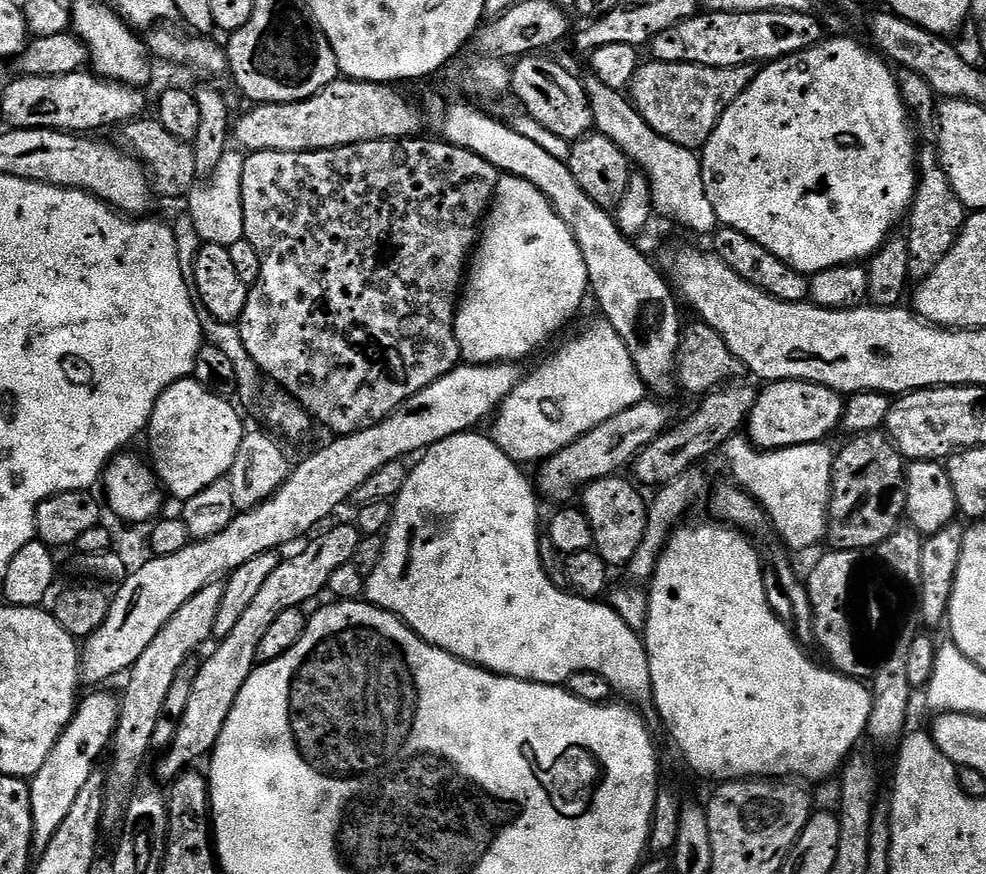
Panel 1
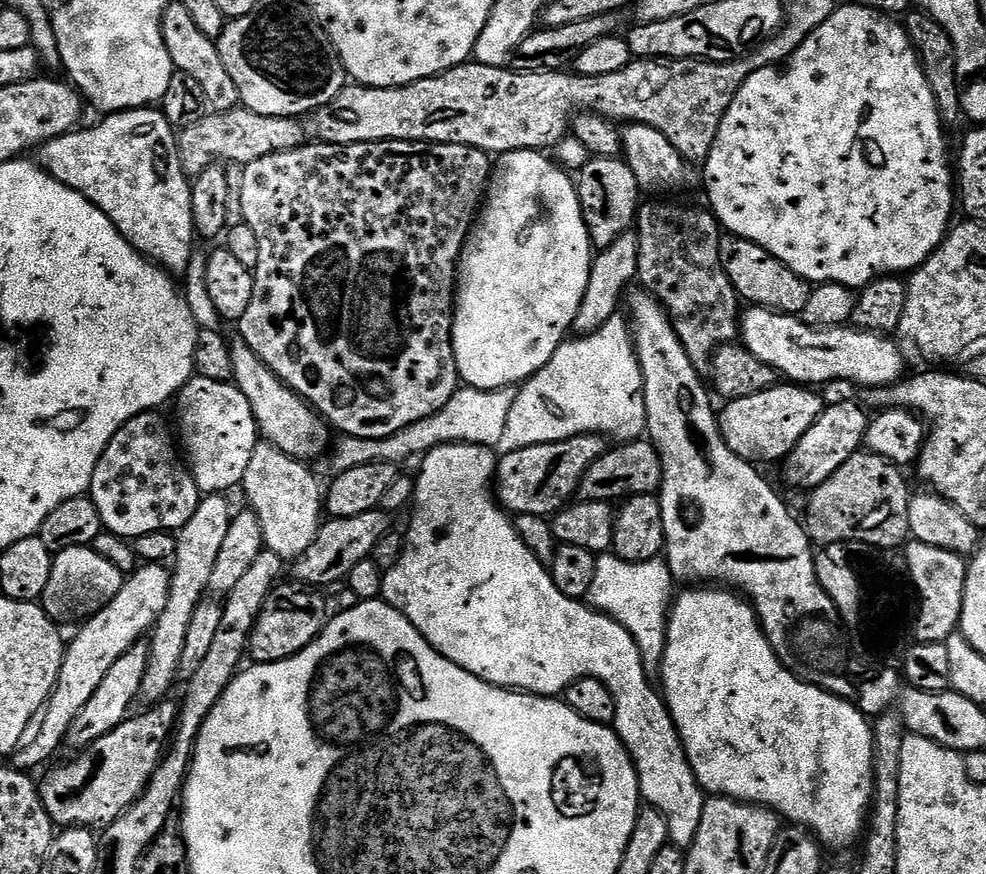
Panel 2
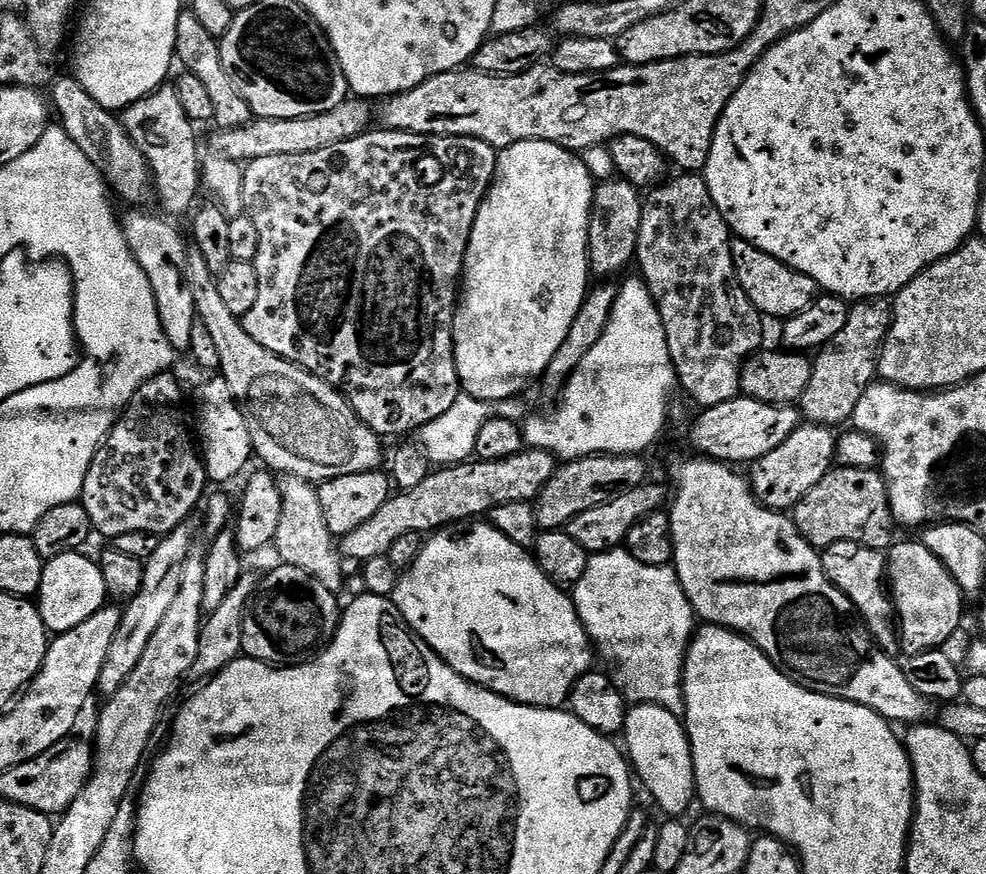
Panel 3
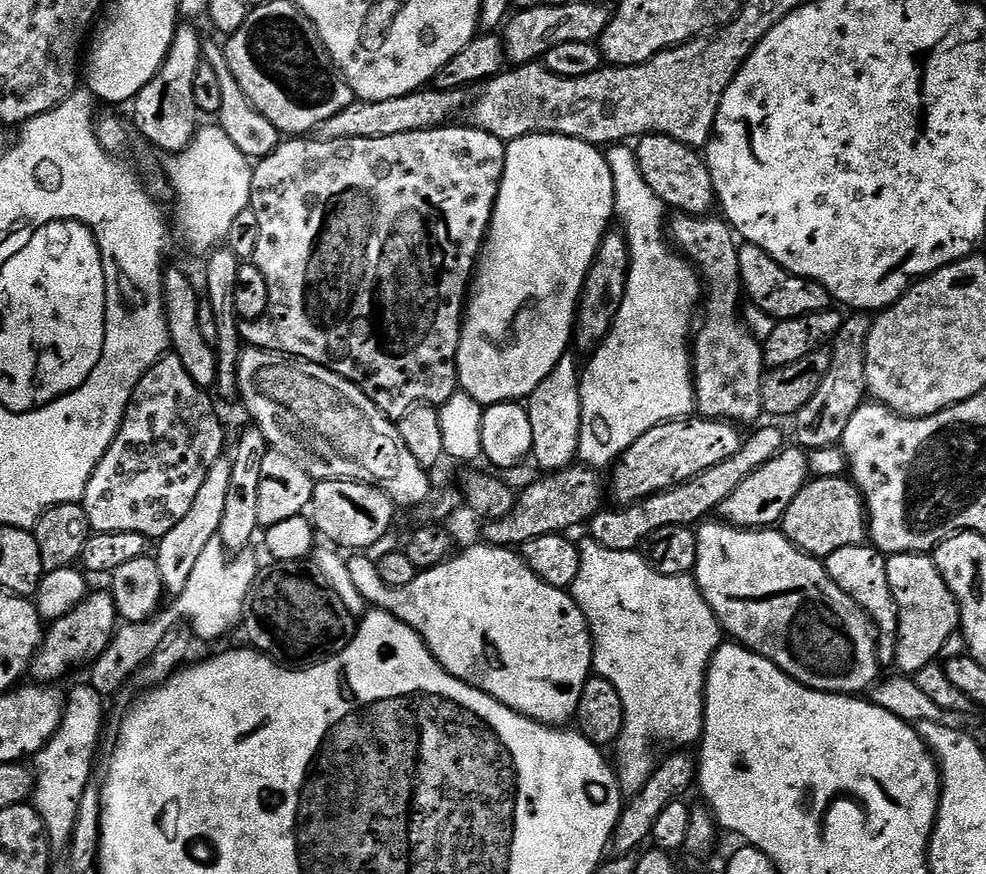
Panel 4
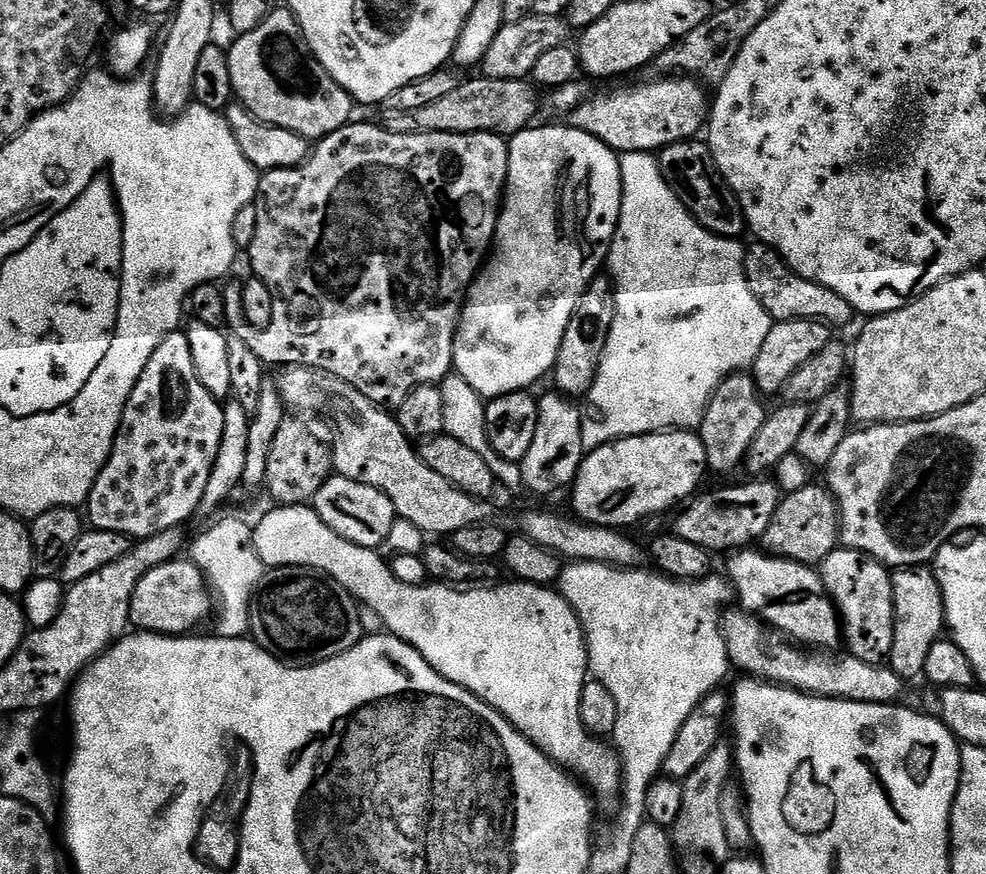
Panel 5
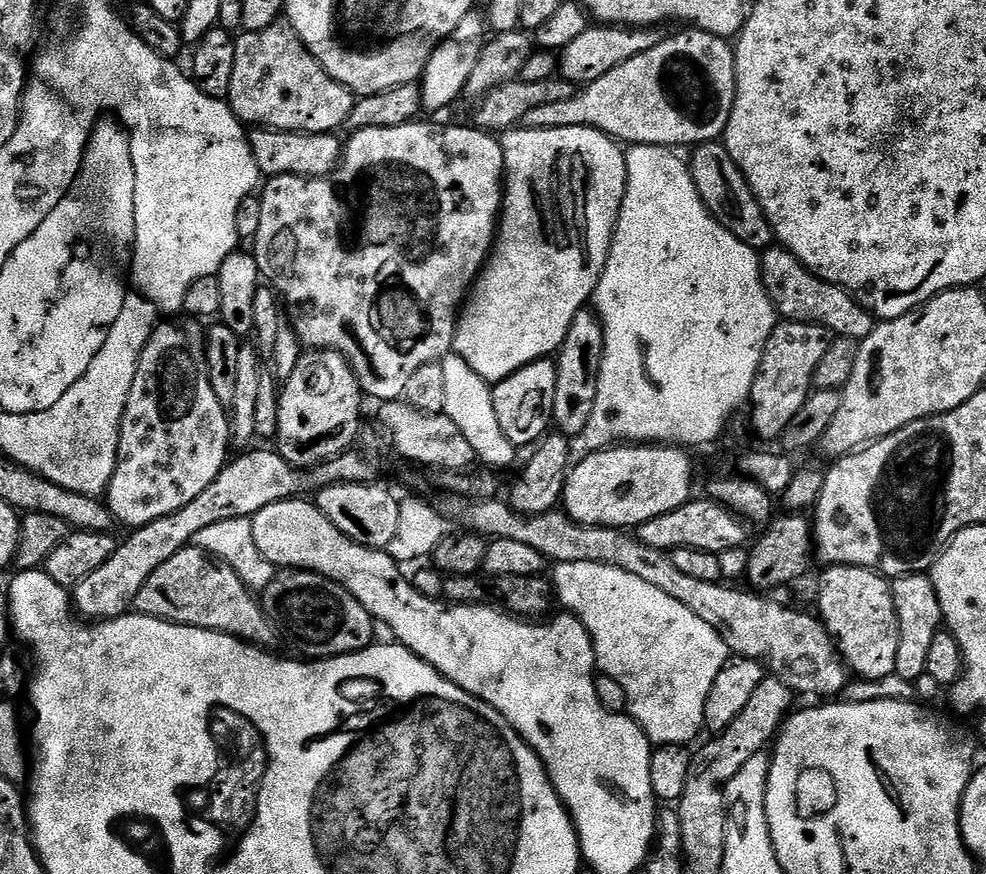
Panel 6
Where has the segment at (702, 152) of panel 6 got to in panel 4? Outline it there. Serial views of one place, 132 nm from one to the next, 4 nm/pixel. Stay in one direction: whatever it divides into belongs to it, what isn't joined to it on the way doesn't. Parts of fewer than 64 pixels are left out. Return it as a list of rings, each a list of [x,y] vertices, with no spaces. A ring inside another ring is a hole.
[[[649,134],[639,137],[635,141],[634,151],[638,162],[638,170],[642,170],[642,178],[646,178],[650,190],[654,190],[654,194],[658,194],[658,198],[664,201],[669,209],[676,208],[674,210],[677,213],[688,213],[691,216],[705,217],[713,211],[711,208],[714,208],[717,203],[716,187],[708,169],[708,161],[697,149],[686,146],[669,136]]]

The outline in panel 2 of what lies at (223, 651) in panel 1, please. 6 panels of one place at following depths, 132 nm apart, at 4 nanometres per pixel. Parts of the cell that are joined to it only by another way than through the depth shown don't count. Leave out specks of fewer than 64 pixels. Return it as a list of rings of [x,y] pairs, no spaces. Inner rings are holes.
[[[383,510],[358,514],[354,518],[332,518],[321,523],[320,532],[314,542],[304,554],[294,561],[296,568],[295,579],[301,584],[325,586],[343,581],[358,566],[358,562],[371,557],[374,546],[378,546],[378,538],[382,538],[390,531],[389,513]],[[165,698],[149,707],[152,708],[149,712],[123,720],[114,730],[77,751],[76,760],[47,769],[49,772],[44,781],[39,781],[38,791],[53,825],[103,830],[143,794],[144,787],[150,782],[150,774],[154,774],[158,762],[164,757],[176,722],[178,708],[170,701]]]

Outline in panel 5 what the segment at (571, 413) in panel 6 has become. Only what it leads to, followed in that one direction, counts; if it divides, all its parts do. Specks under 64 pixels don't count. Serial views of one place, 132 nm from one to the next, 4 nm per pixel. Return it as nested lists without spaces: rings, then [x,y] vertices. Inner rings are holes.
[[[596,275],[586,286],[582,298],[578,298],[578,306],[574,306],[574,314],[570,314],[570,326],[566,326],[566,334],[562,334],[562,346],[558,346],[558,358],[552,367],[550,380],[556,383],[553,385],[560,395],[587,397],[602,362],[602,350],[606,350],[606,338],[610,338],[614,326],[615,309],[616,285],[607,275]]]

